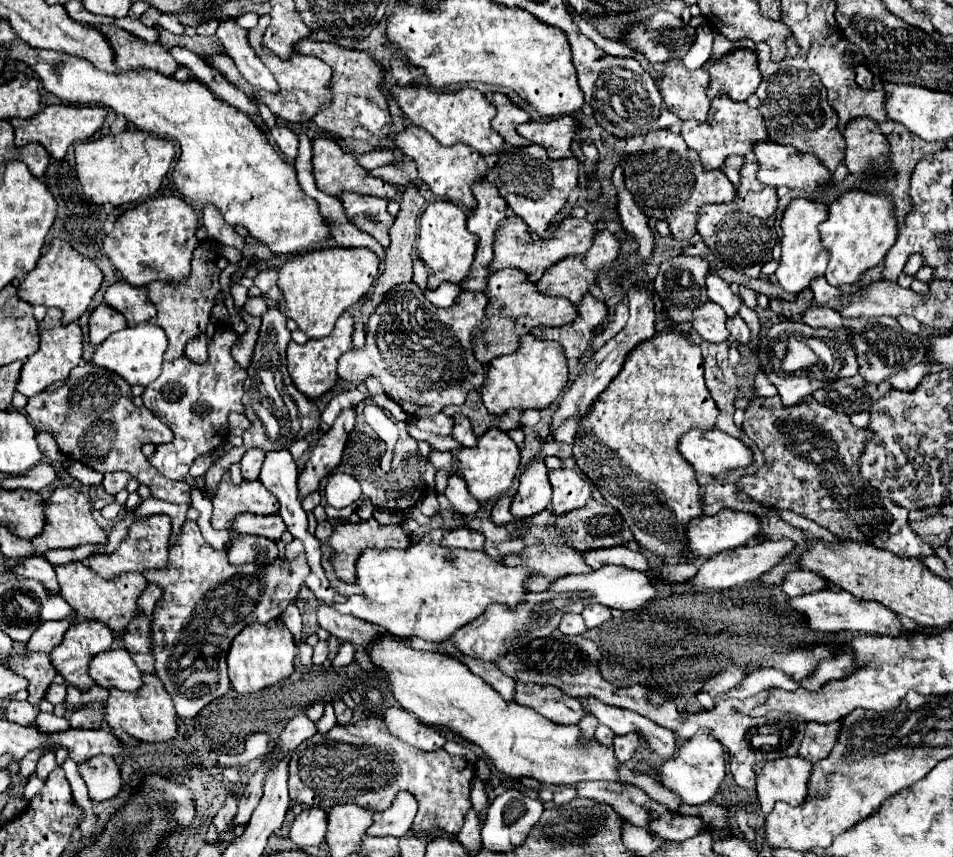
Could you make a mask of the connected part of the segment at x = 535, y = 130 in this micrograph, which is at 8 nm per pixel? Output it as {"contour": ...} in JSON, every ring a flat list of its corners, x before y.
{"contour":[[559,116,549,122,525,122,517,132,533,144,543,144,551,160,567,158,573,138,579,134,581,124,573,116]]}

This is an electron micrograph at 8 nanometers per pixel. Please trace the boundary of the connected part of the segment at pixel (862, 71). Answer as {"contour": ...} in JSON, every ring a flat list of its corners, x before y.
{"contour":[[853,64,853,68,855,68,855,74,857,74,857,84,871,88,871,86,873,86,873,84,871,84,873,74,871,74,863,64]]}

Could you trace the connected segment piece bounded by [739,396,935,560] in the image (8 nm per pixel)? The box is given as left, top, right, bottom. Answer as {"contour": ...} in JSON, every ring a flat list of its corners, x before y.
{"contour":[[779,396,771,398,753,398,749,406,745,408,745,420,743,420,745,434,763,450,767,464,759,468,753,476,745,476,739,482,739,488,749,494,757,502,765,502,771,506,777,506,779,510,793,510,795,514,801,514,805,518,811,518,813,522,829,528,835,536,841,540,853,540,853,542,865,542,873,544,879,550,889,550,895,556,907,556,907,558,927,558,935,552,925,544,909,526,907,522,907,508,901,508,899,504,893,504,891,500,877,494,869,482,861,478,859,472,859,458,865,450,865,444,873,436,873,430,869,428,857,428,851,424,851,418,847,414,835,412,817,400,809,396,805,404,797,406,785,406]]}

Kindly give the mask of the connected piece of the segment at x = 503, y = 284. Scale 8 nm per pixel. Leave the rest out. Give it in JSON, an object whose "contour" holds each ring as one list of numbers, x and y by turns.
{"contour":[[517,268,497,270,489,278,489,312,481,324,481,338,475,338,475,356,481,364,489,364,493,358,513,354,521,346,521,336,529,334,535,326,567,326,577,318,577,306,567,298,549,296,537,290,537,284,529,282,525,272]]}

